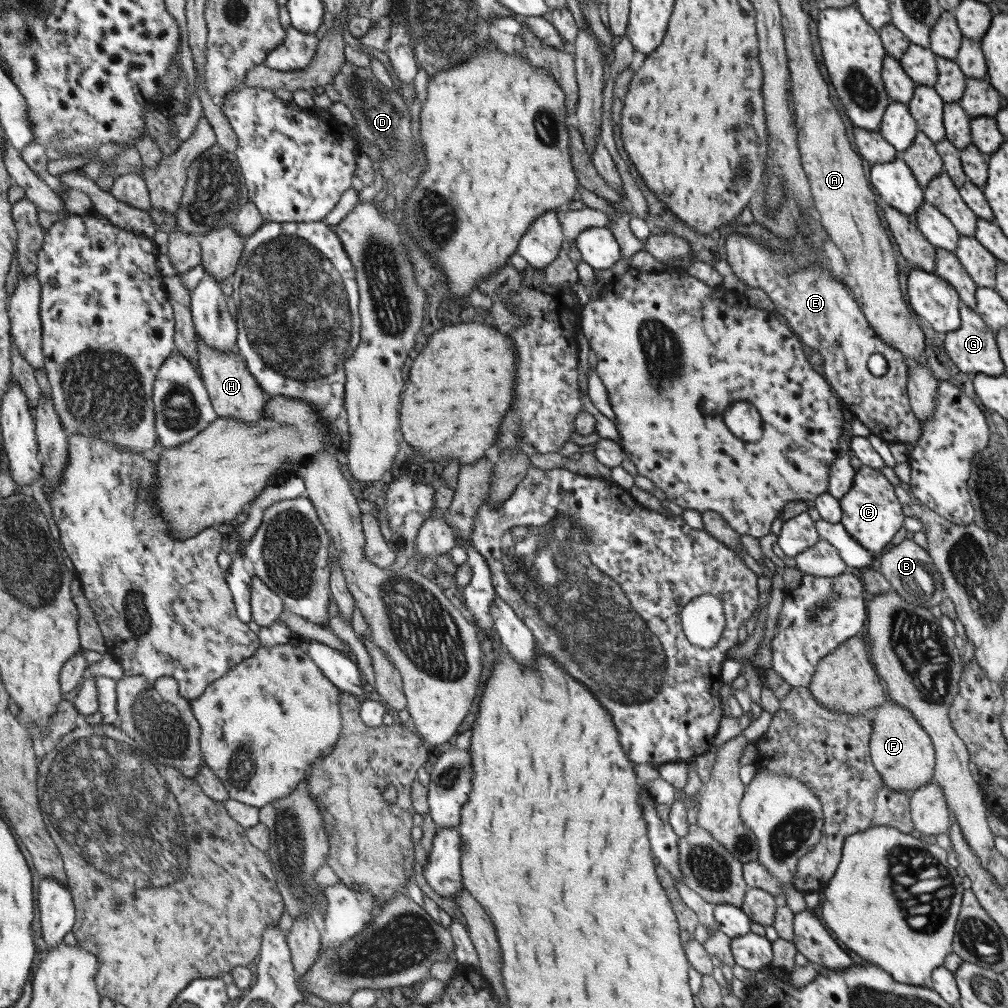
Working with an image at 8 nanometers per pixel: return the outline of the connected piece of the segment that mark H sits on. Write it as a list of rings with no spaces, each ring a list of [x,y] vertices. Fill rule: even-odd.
[[[196,335],[196,341],[199,349],[198,365],[216,414],[221,418],[237,418],[250,425],[261,422],[265,418],[269,402],[265,400],[264,388],[261,388],[239,351],[237,354],[222,353],[210,347],[199,335]]]

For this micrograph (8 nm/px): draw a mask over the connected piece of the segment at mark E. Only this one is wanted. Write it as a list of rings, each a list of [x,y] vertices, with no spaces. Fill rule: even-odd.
[[[740,232],[728,233],[724,240],[723,251],[725,253],[724,262],[735,273],[735,276],[746,287],[761,288],[774,304],[775,312],[785,318],[792,333],[802,341],[802,344],[817,350],[821,355],[823,359],[819,368],[821,376],[829,384],[831,391],[840,399],[842,407],[883,442],[913,446],[920,437],[920,422],[913,416],[908,402],[905,358],[898,350],[886,345],[886,342],[875,334],[854,298],[847,293],[844,284],[829,271],[827,262],[823,258],[816,258],[808,267],[799,268],[791,254],[781,252],[781,250],[777,250],[777,252],[769,250],[759,244],[757,240]],[[871,354],[881,354],[885,358],[887,368],[883,376],[873,376],[867,369],[867,358]]]

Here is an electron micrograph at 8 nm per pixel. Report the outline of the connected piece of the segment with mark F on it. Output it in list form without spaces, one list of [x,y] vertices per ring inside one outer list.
[[[889,698],[870,710],[869,715],[872,723],[868,738],[870,759],[888,789],[911,793],[927,784],[934,769],[934,748],[915,717],[904,706]]]

